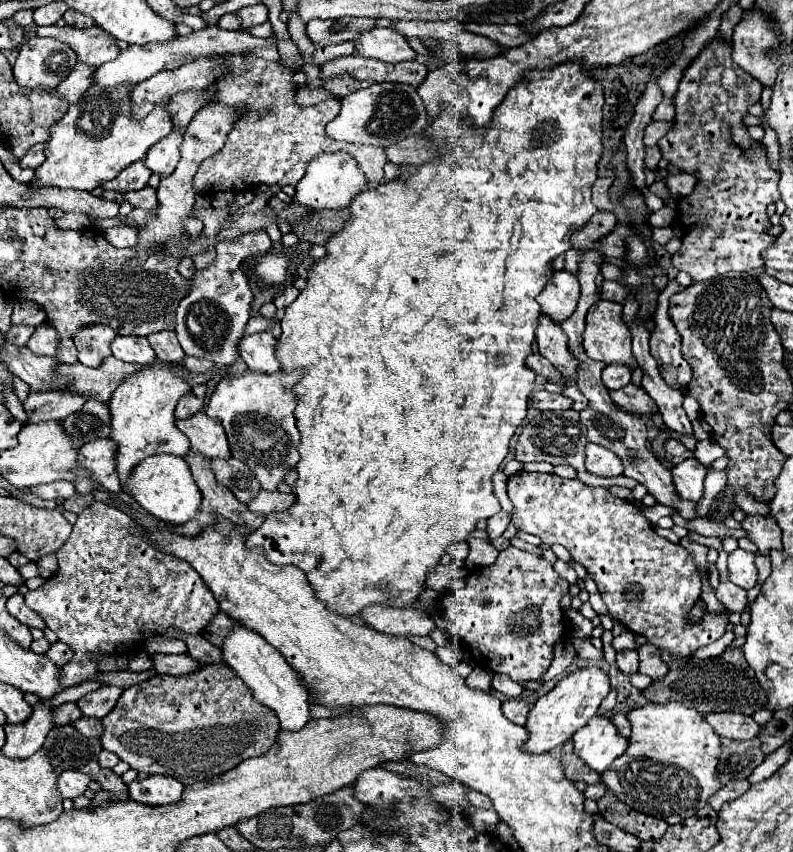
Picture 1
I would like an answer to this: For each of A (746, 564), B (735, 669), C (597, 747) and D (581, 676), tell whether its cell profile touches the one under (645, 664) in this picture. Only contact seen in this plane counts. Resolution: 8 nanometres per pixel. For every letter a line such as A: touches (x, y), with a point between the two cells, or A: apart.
A: apart
B: touches (663, 678)
C: apart
D: apart

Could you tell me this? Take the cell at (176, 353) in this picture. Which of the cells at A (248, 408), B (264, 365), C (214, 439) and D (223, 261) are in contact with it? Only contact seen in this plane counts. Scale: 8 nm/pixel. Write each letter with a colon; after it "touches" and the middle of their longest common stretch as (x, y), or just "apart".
A: apart
B: apart
C: apart
D: touches (178, 343)

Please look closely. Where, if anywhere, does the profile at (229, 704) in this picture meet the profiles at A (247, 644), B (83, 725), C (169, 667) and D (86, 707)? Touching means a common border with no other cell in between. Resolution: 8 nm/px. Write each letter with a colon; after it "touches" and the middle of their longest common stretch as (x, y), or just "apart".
A: touches (253, 694)
B: touches (102, 728)
C: touches (179, 676)
D: touches (114, 705)

